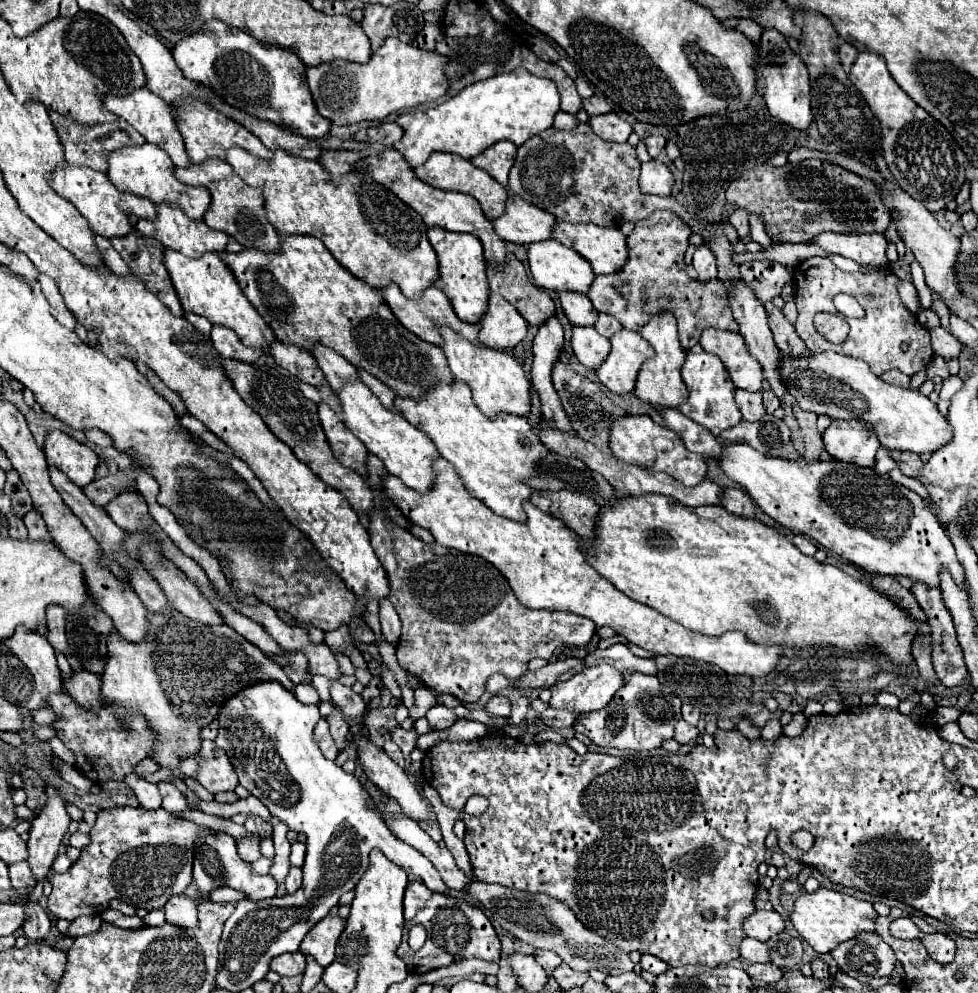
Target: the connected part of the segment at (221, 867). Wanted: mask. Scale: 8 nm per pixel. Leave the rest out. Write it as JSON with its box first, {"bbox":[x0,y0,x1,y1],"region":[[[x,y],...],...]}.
{"bbox":[193,832,279,900],"region":[[[213,832],[209,836],[203,836],[195,842],[195,864],[193,864],[193,882],[197,886],[197,890],[207,896],[213,890],[221,888],[221,886],[229,886],[235,890],[241,890],[247,894],[249,900],[263,900],[263,898],[271,898],[277,894],[279,884],[275,882],[275,878],[267,876],[257,876],[251,872],[251,866],[247,862],[243,862],[237,854],[235,848],[235,838],[227,836],[225,832]]]}

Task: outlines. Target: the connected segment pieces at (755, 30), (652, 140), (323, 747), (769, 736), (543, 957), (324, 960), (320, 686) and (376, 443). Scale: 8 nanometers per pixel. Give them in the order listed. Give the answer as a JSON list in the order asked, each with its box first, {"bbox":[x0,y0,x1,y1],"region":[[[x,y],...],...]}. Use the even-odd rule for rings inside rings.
[{"bbox":[721,18,763,44],"region":[[[729,18],[729,20],[723,20],[721,22],[723,26],[733,26],[735,30],[739,30],[739,32],[743,32],[753,44],[759,44],[759,38],[761,38],[761,32],[763,32],[763,28],[759,26],[759,24],[755,24],[753,20],[743,20],[743,18]]]},{"bbox":[643,136,665,158],"region":[[[647,136],[647,138],[643,138],[643,144],[647,146],[647,152],[651,154],[651,158],[657,158],[657,154],[665,148],[665,138],[663,136]]]},{"bbox":[313,718,339,760],"region":[[[321,718],[321,720],[317,722],[315,732],[313,732],[313,740],[315,740],[315,744],[319,746],[319,750],[323,752],[323,756],[325,756],[327,760],[335,760],[335,758],[337,758],[339,752],[337,752],[335,744],[333,744],[333,738],[331,738],[331,734],[329,734],[329,724],[327,724],[325,718]]]},{"bbox":[761,720,783,740],"region":[[[769,720],[767,726],[761,728],[761,738],[765,738],[765,740],[777,740],[781,736],[781,732],[783,732],[781,722],[779,720]]]},{"bbox":[533,950,563,976],"region":[[[535,950],[533,956],[535,956],[535,960],[545,968],[545,972],[547,972],[549,976],[551,976],[553,970],[563,962],[555,952],[547,952],[547,950]]]},{"bbox":[301,916,345,968],"region":[[[325,916],[317,922],[301,942],[301,952],[313,956],[323,968],[329,966],[335,958],[335,944],[345,928],[345,918],[339,916]]]},{"bbox":[312,675,331,702],"region":[[[314,675],[312,679],[313,687],[317,692],[321,694],[321,700],[327,700],[329,702],[329,686],[331,686],[331,680],[327,680],[325,676]]]},{"bbox":[339,380,439,494],"region":[[[361,380],[347,382],[339,390],[339,404],[343,406],[345,426],[367,446],[371,454],[383,460],[391,476],[397,476],[405,486],[417,490],[419,494],[427,494],[433,488],[433,462],[439,458],[439,452],[425,432],[411,426],[407,420],[401,418],[401,414],[379,406],[379,400],[371,394],[371,390],[367,390],[367,386],[363,386]]]}]

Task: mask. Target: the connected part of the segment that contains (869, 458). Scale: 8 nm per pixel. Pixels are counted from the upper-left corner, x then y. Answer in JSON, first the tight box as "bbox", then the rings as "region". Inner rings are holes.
{"bbox":[823,420,879,468],"region":[[[833,420],[823,432],[823,448],[831,458],[873,468],[879,440],[867,424],[855,420]]]}

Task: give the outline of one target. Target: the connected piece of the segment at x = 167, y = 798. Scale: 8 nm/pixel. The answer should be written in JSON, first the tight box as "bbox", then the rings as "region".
{"bbox":[157,782,187,814],"region":[[[159,782],[157,784],[159,792],[161,792],[161,798],[163,798],[163,808],[171,814],[177,814],[177,812],[183,812],[187,810],[187,802],[183,798],[183,794],[171,784],[171,782]]]}

